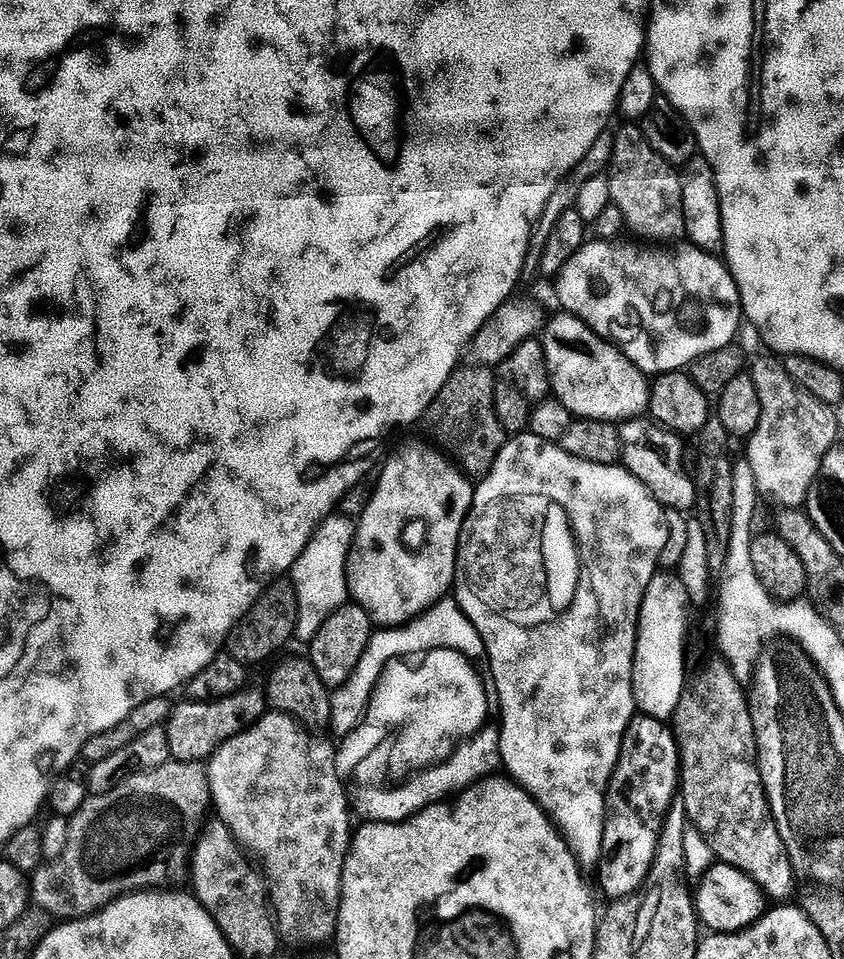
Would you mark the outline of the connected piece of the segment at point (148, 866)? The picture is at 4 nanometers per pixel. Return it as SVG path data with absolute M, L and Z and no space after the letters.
M167 762L158 769L129 775L101 796L91 796L67 821L64 853L60 864L45 876L36 874L30 880L30 900L39 911L60 922L75 922L93 916L115 900L131 896L132 880L170 880L180 886L190 876L190 857L194 845L206 824L204 815L210 812L211 792L208 789L208 770L203 763L182 764Z

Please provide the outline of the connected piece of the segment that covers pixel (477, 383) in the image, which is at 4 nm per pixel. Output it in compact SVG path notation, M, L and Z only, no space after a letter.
M457 367L452 373L440 391L438 402L429 406L422 425L424 436L429 440L427 443L441 457L451 461L465 477L483 478L492 468L502 447L501 441L492 440L492 427L495 429L498 424L494 415L494 393L498 380L492 377L494 372L491 367L464 367Z

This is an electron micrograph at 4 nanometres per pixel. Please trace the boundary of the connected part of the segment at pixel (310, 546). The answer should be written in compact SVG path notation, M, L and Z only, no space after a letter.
M333 514L327 517L317 528L315 535L308 541L303 553L292 565L288 578L292 580L292 590L296 600L294 604L293 639L302 644L309 643L313 634L327 620L328 615L344 598L344 583L347 575L347 554L350 553L355 539L354 524Z

